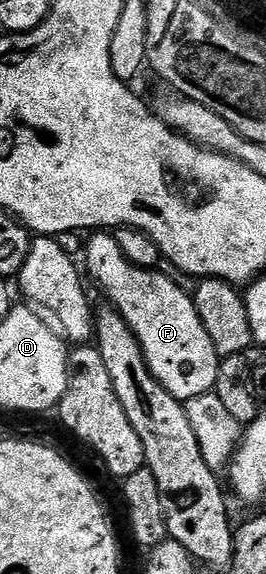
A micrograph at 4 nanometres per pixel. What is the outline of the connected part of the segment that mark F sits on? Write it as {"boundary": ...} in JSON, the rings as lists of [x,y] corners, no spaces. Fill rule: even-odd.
{"boundary":[[[95,233],[91,240],[87,243],[87,267],[85,263],[85,271],[88,276],[92,275],[93,278],[99,282],[99,287],[103,290],[103,295],[108,299],[106,301],[112,308],[115,308],[116,311],[121,315],[121,317],[128,323],[129,329],[136,335],[136,339],[141,345],[143,350],[143,356],[145,361],[149,365],[149,369],[153,373],[155,378],[162,387],[164,387],[167,392],[174,397],[174,399],[180,401],[186,401],[192,399],[193,397],[201,397],[202,395],[210,395],[214,392],[215,382],[217,381],[217,373],[219,372],[219,364],[221,362],[221,357],[217,353],[217,349],[213,349],[213,341],[209,341],[209,333],[205,333],[205,325],[201,325],[201,317],[197,313],[195,308],[195,300],[190,294],[187,295],[170,279],[167,275],[162,275],[162,270],[152,269],[150,267],[138,267],[133,265],[126,257],[125,253],[121,253],[121,245],[117,245],[114,234],[111,233]]]}

